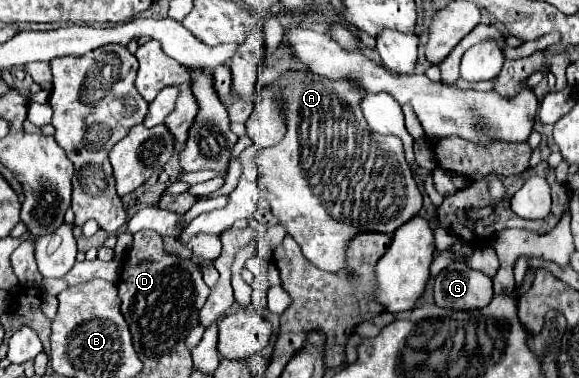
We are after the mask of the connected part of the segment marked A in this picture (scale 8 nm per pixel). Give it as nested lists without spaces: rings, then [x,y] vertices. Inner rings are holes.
[[[287,69],[279,75],[281,83],[283,83],[283,89],[279,93],[279,103],[281,103],[281,111],[285,115],[285,125],[287,125],[287,133],[285,137],[273,145],[273,147],[267,147],[267,149],[261,149],[257,151],[257,167],[259,167],[259,191],[261,191],[261,199],[269,203],[269,209],[271,213],[279,219],[279,223],[285,227],[287,235],[291,235],[303,255],[319,269],[323,271],[329,271],[329,273],[337,273],[341,269],[347,267],[347,245],[349,241],[359,235],[359,233],[385,233],[385,235],[393,235],[393,231],[397,227],[401,227],[403,223],[407,223],[411,217],[415,217],[421,209],[421,191],[411,175],[411,169],[405,161],[405,155],[403,155],[403,143],[399,137],[393,137],[393,135],[381,135],[381,133],[375,133],[375,131],[369,131],[369,125],[367,121],[363,119],[363,113],[361,113],[361,101],[365,97],[365,89],[363,87],[357,87],[355,83],[349,83],[349,81],[343,81],[343,79],[329,79],[329,77],[323,77],[323,75],[317,75],[313,73],[311,69]]]

